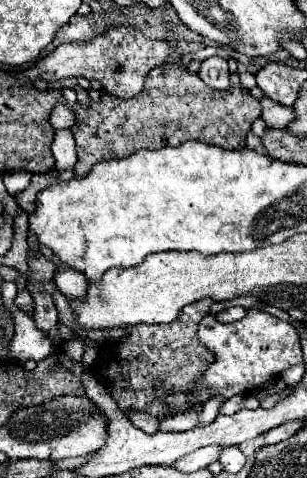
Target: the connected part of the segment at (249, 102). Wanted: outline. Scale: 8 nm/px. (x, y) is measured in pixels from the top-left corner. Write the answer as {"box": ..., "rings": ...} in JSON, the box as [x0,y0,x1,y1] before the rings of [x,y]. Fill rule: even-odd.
{"box":[72,64,260,178],"rings":[[[162,64],[154,70],[150,70],[144,90],[130,98],[120,100],[108,94],[102,94],[100,102],[90,102],[88,108],[82,108],[78,102],[74,106],[74,114],[78,118],[76,126],[72,128],[76,138],[76,150],[78,150],[78,162],[74,166],[76,178],[84,178],[88,170],[96,162],[102,160],[114,160],[114,158],[128,158],[136,150],[160,150],[164,146],[180,146],[186,140],[200,140],[206,144],[214,144],[220,148],[244,148],[246,146],[246,132],[250,130],[250,124],[260,116],[260,100],[250,94],[244,86],[232,86],[228,90],[214,90],[202,82],[202,78],[196,72],[190,72],[184,66],[178,64]]]}

